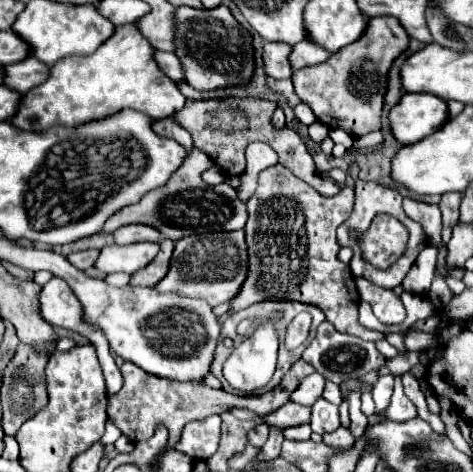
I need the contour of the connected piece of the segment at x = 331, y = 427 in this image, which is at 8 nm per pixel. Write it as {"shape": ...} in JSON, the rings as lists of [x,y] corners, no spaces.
{"shape":[[[321,397],[321,399],[313,405],[311,429],[313,429],[315,433],[323,435],[323,433],[331,433],[331,431],[335,431],[335,429],[339,429],[339,427],[341,427],[339,409]]]}

